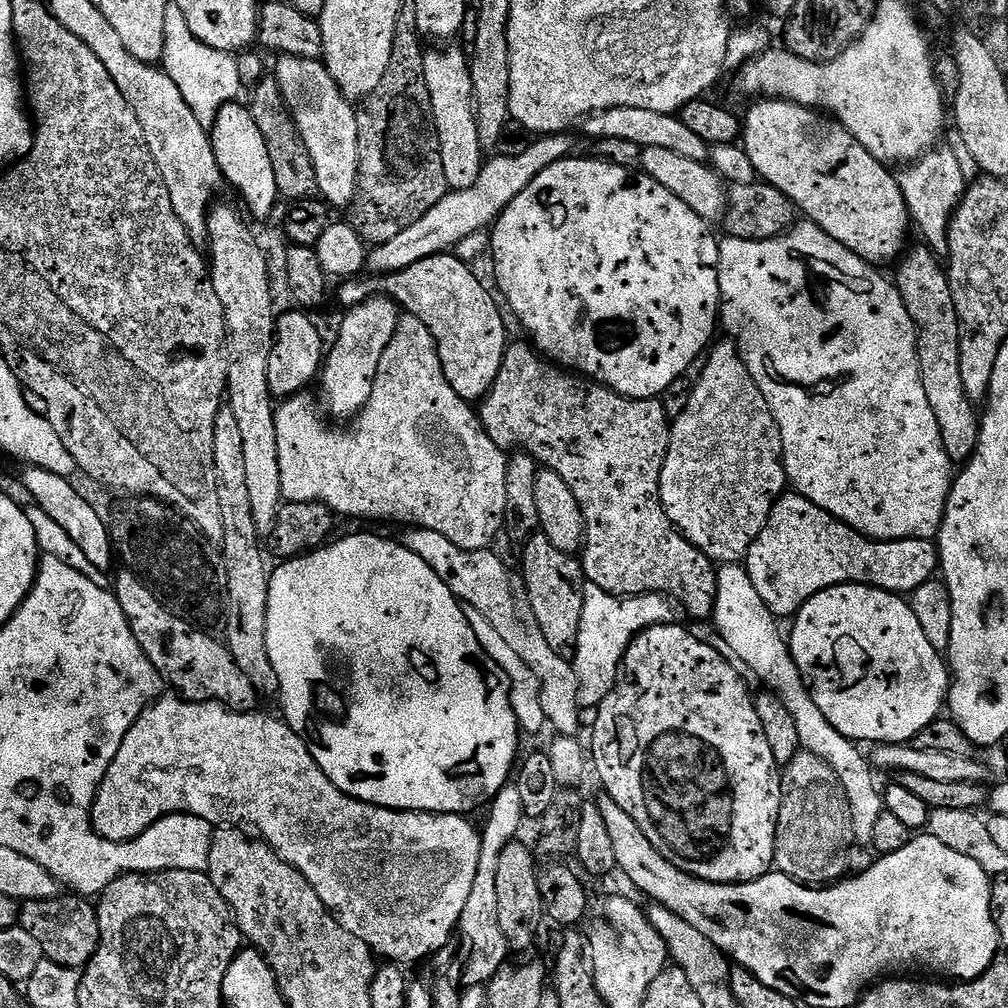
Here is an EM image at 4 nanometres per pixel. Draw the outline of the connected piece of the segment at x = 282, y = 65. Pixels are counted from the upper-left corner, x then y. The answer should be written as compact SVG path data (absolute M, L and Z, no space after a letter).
M281 55L276 64L274 78L282 90L282 98L286 98L286 106L298 126L298 134L302 134L302 142L306 142L306 150L310 150L310 162L314 162L317 193L333 209L344 208L355 201L356 179L358 178L358 118L353 101L347 100L338 90L334 78L330 78L330 70L323 59L311 60L297 56Z

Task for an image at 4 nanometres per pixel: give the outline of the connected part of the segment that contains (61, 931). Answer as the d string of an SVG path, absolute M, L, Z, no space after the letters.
M61 894L54 898L46 898L45 900L23 901L20 905L19 927L24 928L26 934L30 934L30 938L34 938L34 942L38 942L38 946L42 946L45 957L58 962L58 966L83 970L92 961L100 945L96 904L91 899L79 894Z

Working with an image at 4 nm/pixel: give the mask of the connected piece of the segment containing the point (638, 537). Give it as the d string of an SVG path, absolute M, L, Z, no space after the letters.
M509 343L506 354L502 358L502 370L498 370L498 378L494 378L494 386L484 395L478 404L478 415L486 434L494 443L508 450L513 447L512 440L517 440L523 451L531 454L543 467L554 470L570 490L574 490L574 498L578 498L578 506L582 506L582 518L584 519L584 546L582 549L582 567L585 581L600 587L612 596L629 597L640 596L644 593L660 593L675 602L679 607L684 607L696 620L704 620L716 611L716 574L717 565L702 550L698 550L686 537L681 534L670 522L666 510L660 504L660 475L664 459L668 453L670 442L670 418L666 414L659 399L632 400L628 396L619 396L604 384L598 384L594 380L587 379L579 374L573 374L568 370L561 370L554 366L553 361L545 358L531 343Z

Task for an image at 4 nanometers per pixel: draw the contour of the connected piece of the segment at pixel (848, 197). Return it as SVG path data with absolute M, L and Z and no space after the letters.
M760 98L748 113L742 116L742 147L754 162L757 177L786 194L811 223L816 224L834 242L842 242L846 250L858 254L873 266L891 265L899 261L905 251L904 239L910 232L910 217L906 198L900 189L899 179L891 176L889 165L876 160L854 134L844 129L835 118L821 114L817 109L804 108L793 100Z

